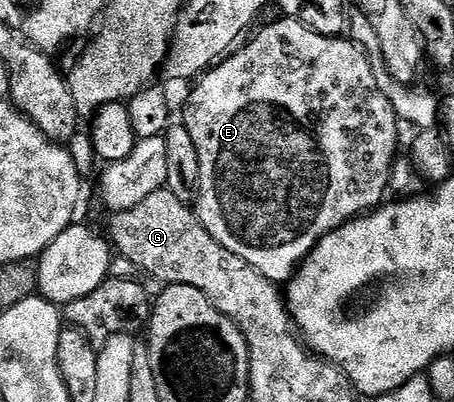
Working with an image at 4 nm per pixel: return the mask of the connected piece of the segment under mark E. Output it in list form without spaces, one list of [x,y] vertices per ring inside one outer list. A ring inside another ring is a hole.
[[[279,17],[276,23],[269,24],[256,39],[250,39],[248,38],[238,50],[228,54],[226,58],[210,68],[194,84],[196,87],[192,89],[191,96],[187,99],[185,125],[189,129],[189,137],[193,137],[193,145],[197,145],[197,157],[201,161],[197,214],[201,225],[205,225],[207,232],[218,243],[225,245],[229,253],[237,253],[237,257],[249,261],[253,269],[269,277],[276,285],[286,285],[295,278],[295,272],[299,270],[303,260],[330,231],[336,231],[338,227],[344,227],[352,219],[366,215],[368,211],[374,211],[388,198],[386,195],[389,195],[391,186],[391,171],[400,154],[401,122],[389,98],[385,97],[385,93],[377,85],[369,57],[363,48],[352,42],[350,38],[323,36],[311,27],[307,27],[299,19]]]

